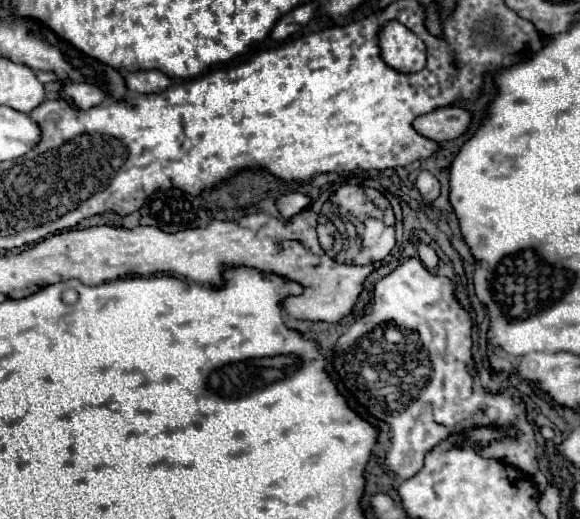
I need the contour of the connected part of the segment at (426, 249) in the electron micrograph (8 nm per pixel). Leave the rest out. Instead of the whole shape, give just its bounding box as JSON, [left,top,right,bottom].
[418,240,438,268]

